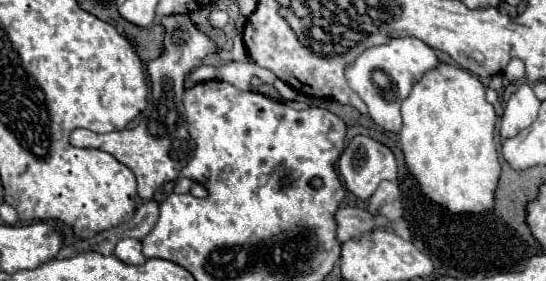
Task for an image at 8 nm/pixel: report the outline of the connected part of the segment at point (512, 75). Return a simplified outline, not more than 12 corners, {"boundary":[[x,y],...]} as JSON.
{"boundary":[[513,58],[505,68],[509,82],[519,82],[525,76],[525,64]]}

